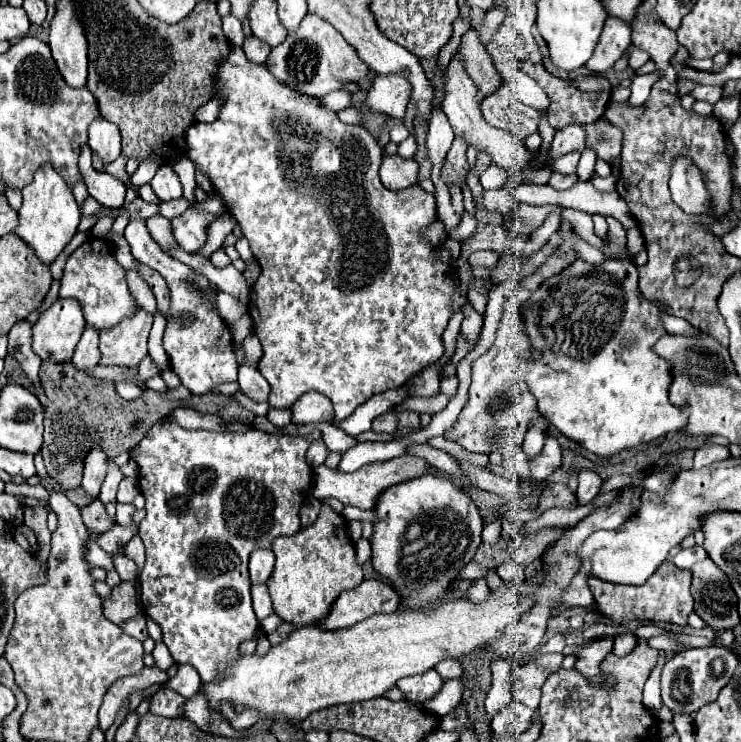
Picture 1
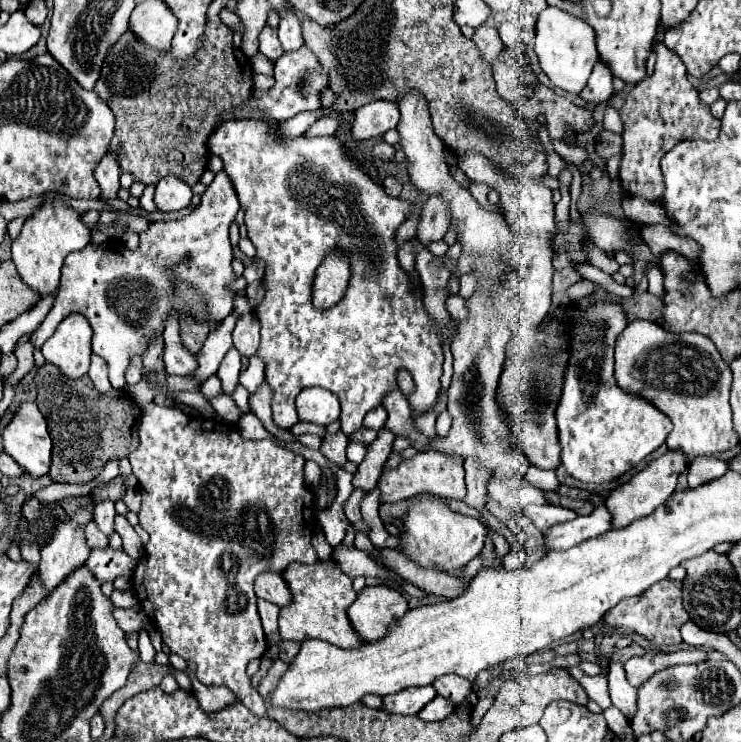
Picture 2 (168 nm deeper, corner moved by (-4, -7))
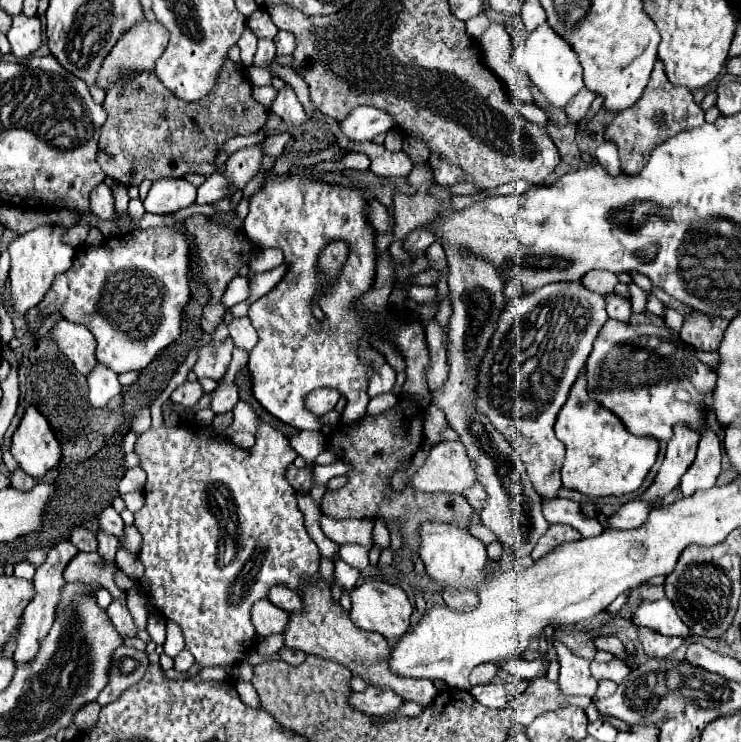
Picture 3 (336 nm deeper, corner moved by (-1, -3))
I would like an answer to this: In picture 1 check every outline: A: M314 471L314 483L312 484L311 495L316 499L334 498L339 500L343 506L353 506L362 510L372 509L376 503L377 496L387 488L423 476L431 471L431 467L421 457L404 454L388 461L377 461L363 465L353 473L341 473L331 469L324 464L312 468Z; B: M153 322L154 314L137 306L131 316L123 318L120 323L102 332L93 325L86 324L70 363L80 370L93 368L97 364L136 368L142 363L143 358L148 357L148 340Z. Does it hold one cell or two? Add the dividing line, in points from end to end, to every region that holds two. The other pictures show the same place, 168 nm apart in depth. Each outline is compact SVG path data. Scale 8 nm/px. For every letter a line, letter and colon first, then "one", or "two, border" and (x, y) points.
A: one
B: two, border (100, 332), (98, 342), (99, 363)

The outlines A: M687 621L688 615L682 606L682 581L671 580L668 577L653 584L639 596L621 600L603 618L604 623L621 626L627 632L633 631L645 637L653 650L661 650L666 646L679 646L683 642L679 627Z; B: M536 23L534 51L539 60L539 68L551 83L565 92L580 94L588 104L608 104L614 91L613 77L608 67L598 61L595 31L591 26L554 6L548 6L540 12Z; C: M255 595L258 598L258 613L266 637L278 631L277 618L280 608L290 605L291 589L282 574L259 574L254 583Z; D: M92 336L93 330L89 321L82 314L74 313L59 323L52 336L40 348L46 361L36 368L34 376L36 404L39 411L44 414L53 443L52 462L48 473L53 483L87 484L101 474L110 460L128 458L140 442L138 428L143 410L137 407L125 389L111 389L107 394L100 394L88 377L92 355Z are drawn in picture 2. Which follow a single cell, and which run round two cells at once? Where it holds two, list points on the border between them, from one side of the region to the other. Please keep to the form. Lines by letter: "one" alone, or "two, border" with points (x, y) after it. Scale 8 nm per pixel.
A: one
B: two, border (597, 60), (588, 77), (580, 93)
C: two, border (258, 599), (267, 599), (279, 609)
D: two, border (45, 361), (53, 363), (68, 377), (73, 379), (87, 375)

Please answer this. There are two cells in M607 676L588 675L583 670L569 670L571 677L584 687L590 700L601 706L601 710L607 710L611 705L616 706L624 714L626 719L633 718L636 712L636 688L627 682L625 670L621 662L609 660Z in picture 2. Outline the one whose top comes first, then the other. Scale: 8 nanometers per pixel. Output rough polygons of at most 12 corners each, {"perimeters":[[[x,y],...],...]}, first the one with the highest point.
{"perimeters":[[[609,660],[608,692],[613,706],[633,718],[636,688],[621,662]],[[569,670],[590,700],[607,710],[612,703],[604,675]]]}

